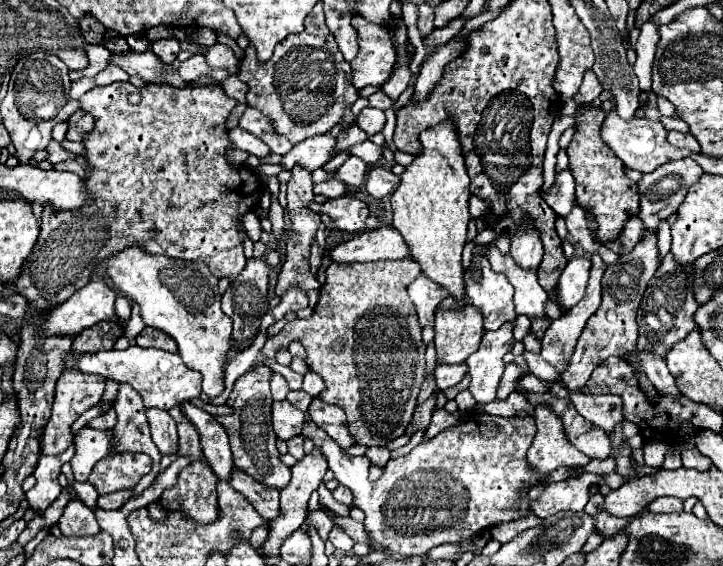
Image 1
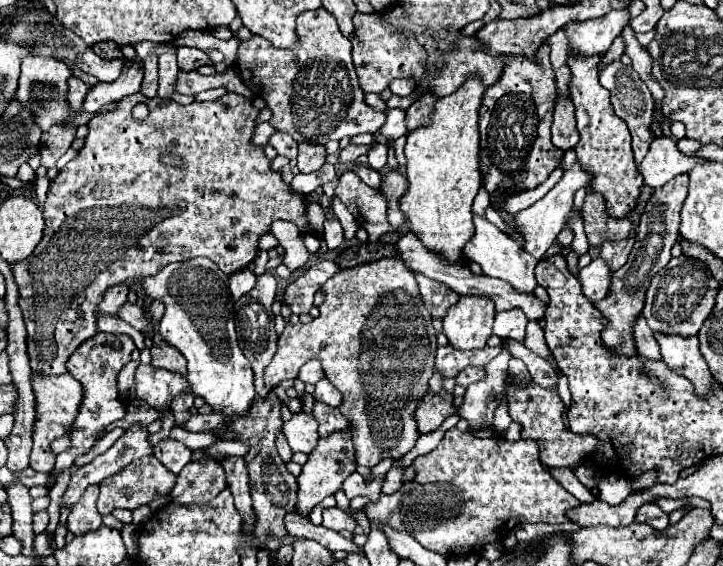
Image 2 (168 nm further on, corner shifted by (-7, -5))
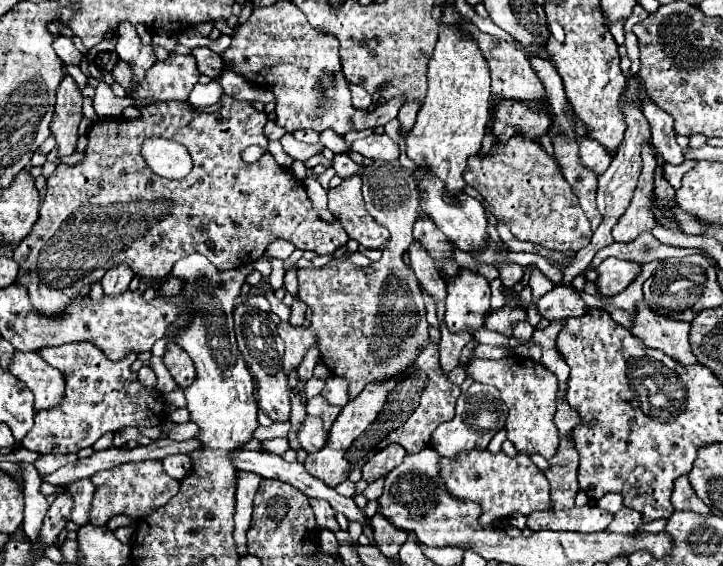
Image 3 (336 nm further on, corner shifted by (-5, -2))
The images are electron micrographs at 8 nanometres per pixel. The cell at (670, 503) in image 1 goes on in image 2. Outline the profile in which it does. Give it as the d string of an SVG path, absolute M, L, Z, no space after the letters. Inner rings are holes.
M646 503L646 505L642 505L642 507L638 509L634 521L636 521L636 523L646 523L646 525L662 531L662 529L666 529L666 525L668 525L668 515L666 515L658 505Z

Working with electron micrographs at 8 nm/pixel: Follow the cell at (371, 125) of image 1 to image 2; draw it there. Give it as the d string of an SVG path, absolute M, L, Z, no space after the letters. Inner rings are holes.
M388 109L386 125L378 131L386 139L398 139L408 133L406 129L406 111L404 109Z

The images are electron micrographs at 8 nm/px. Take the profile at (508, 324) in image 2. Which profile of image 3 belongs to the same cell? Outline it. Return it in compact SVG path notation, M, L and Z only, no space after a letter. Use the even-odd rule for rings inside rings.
M520 320L512 326L512 336L518 338L518 340L530 340L532 332L534 332L534 328L526 320Z

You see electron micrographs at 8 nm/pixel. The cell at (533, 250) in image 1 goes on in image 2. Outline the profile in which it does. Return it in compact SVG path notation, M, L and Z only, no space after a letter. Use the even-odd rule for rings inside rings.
M574 163L572 167L564 169L562 179L560 179L540 201L536 201L532 207L528 207L528 209L524 209L524 211L520 211L520 213L516 215L516 225L520 227L520 235L522 235L522 239L524 239L524 251L526 251L526 253L530 253L530 255L536 257L536 259L540 259L540 257L546 253L546 249L554 243L556 235L558 235L558 233L564 229L564 225L566 225L566 217L568 217L568 213L570 213L574 193L576 193L580 187L590 185L590 181L592 181L592 173L590 173L588 169L584 169L580 163Z

